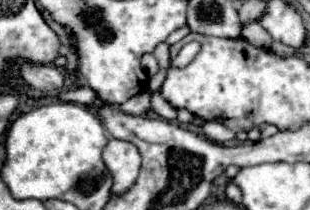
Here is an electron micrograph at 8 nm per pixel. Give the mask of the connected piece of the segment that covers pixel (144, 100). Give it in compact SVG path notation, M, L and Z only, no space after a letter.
M143 91L143 93L131 97L131 101L125 101L125 103L121 105L121 109L123 109L125 113L131 113L131 115L145 115L145 113L151 109L149 93Z

